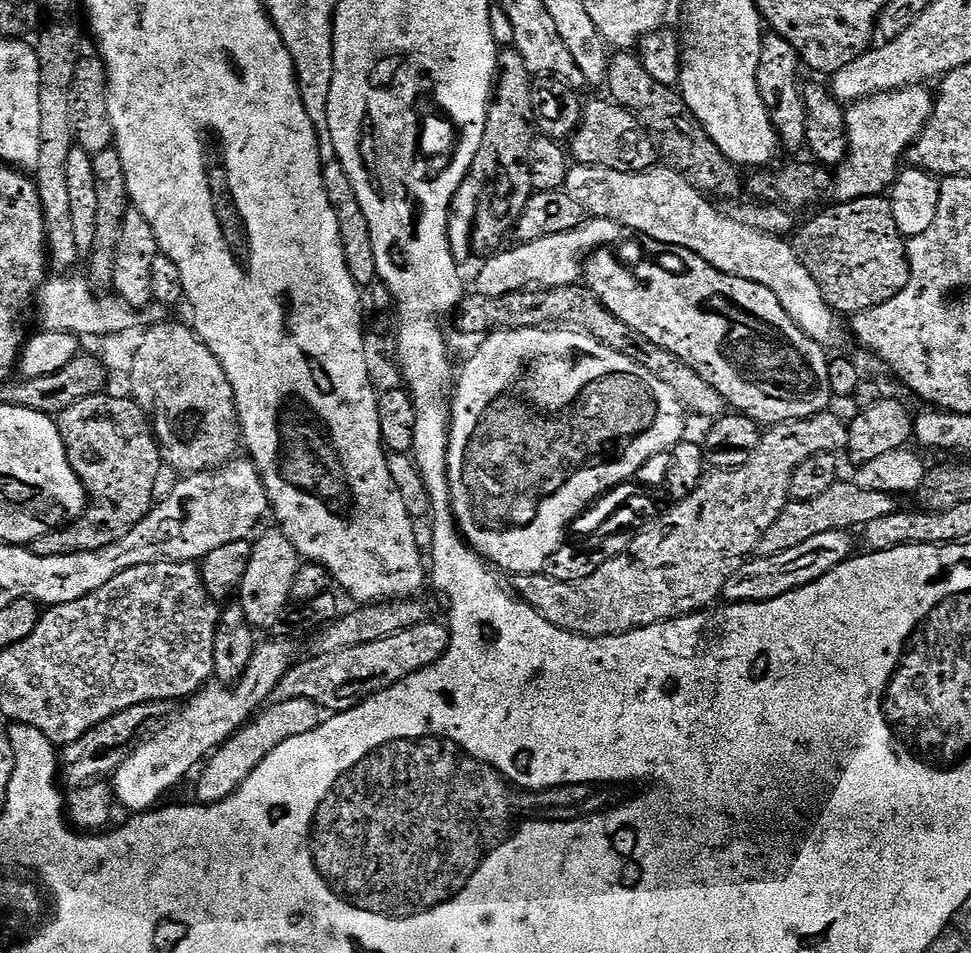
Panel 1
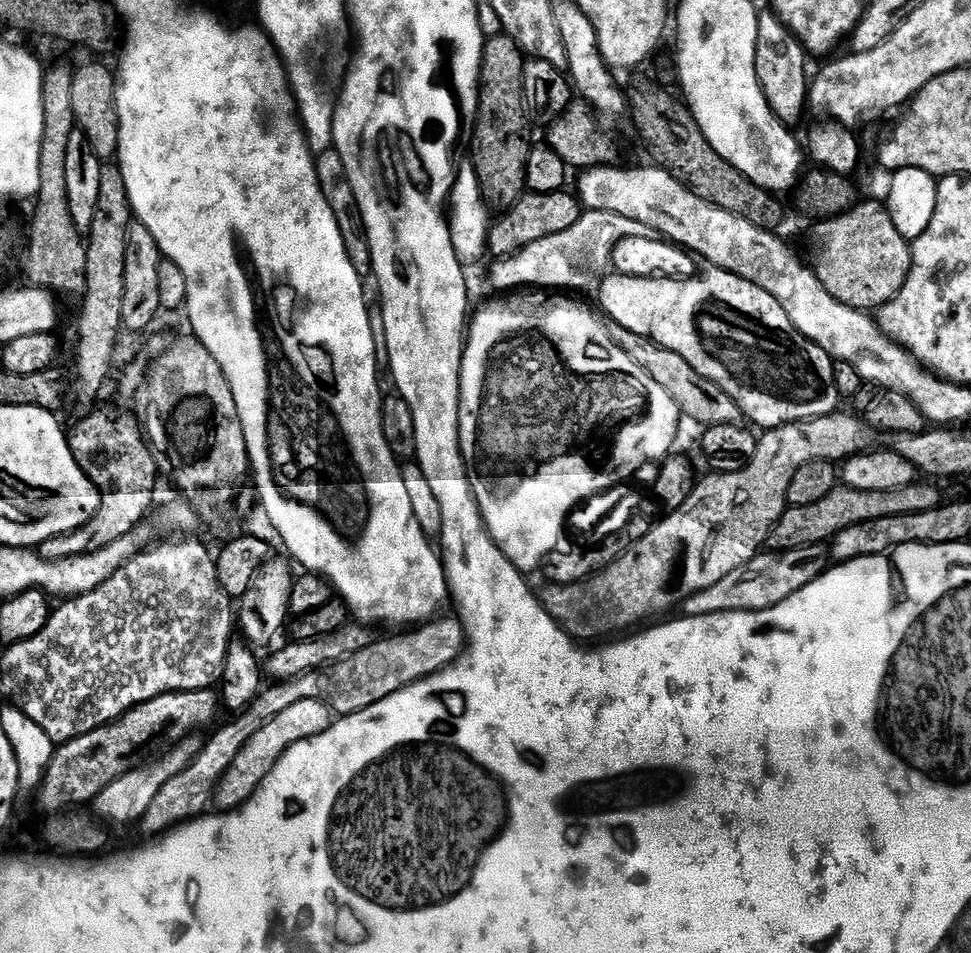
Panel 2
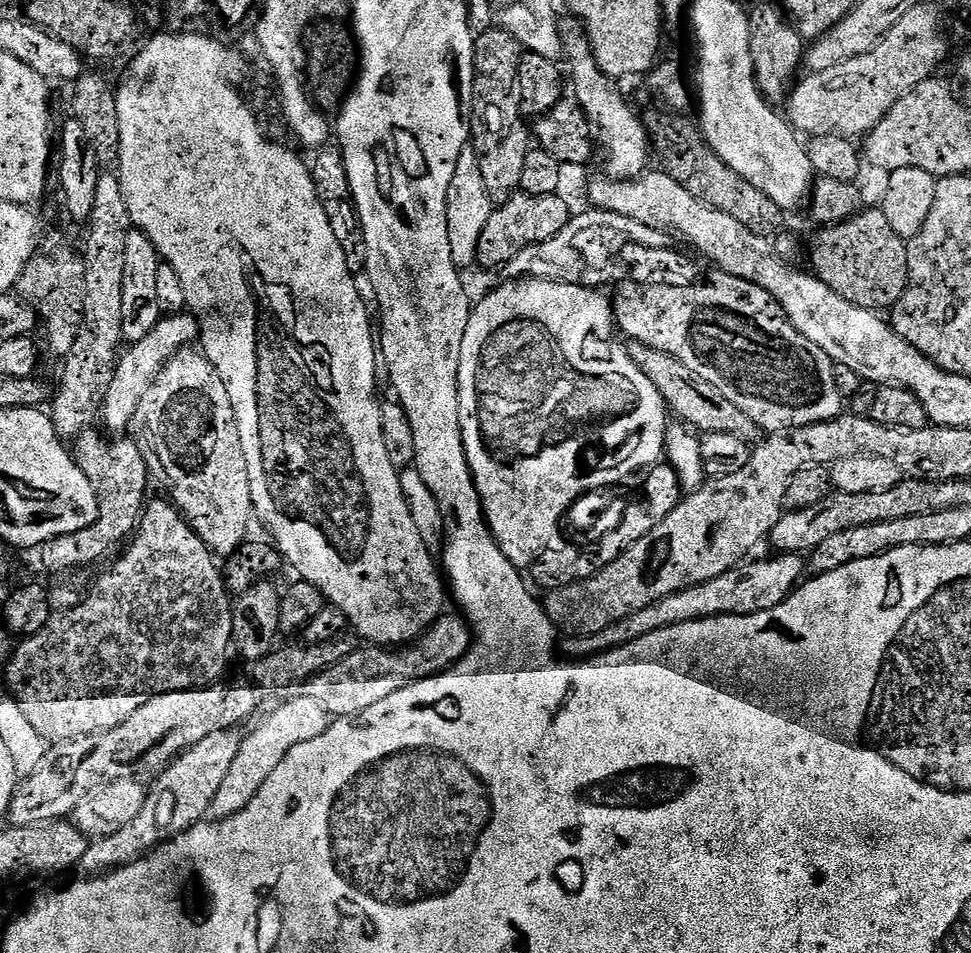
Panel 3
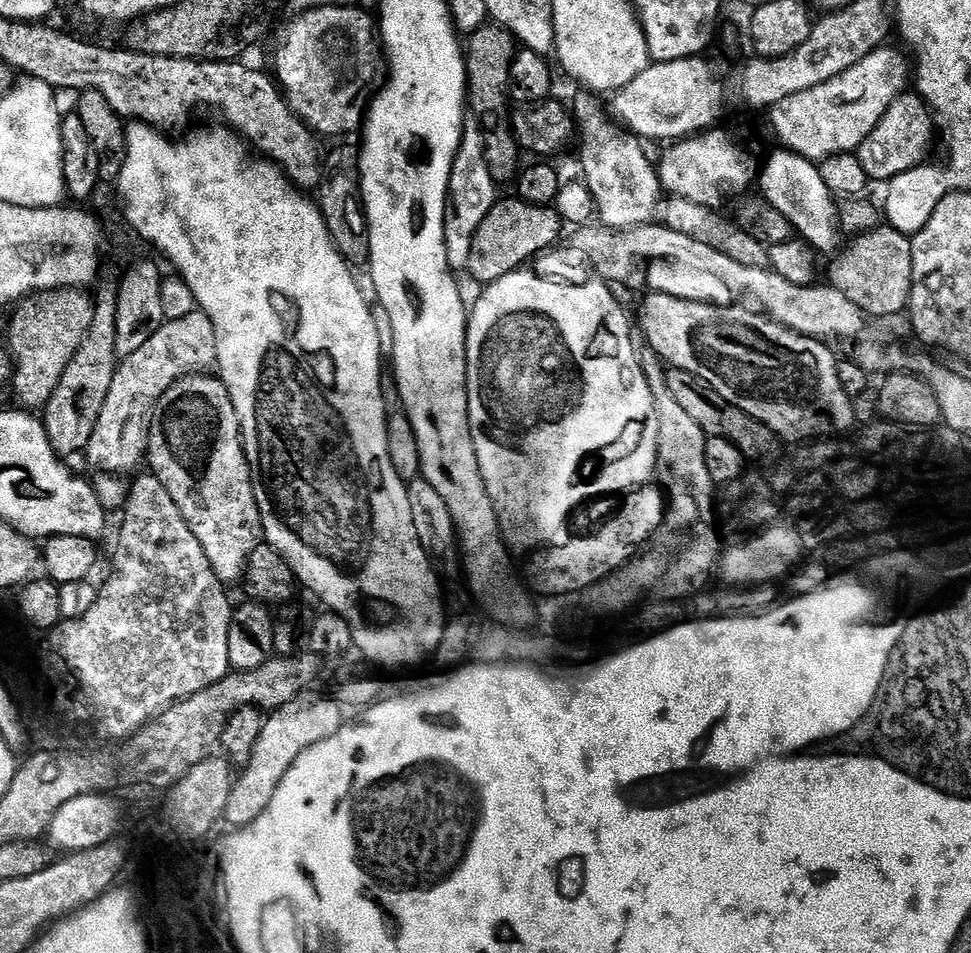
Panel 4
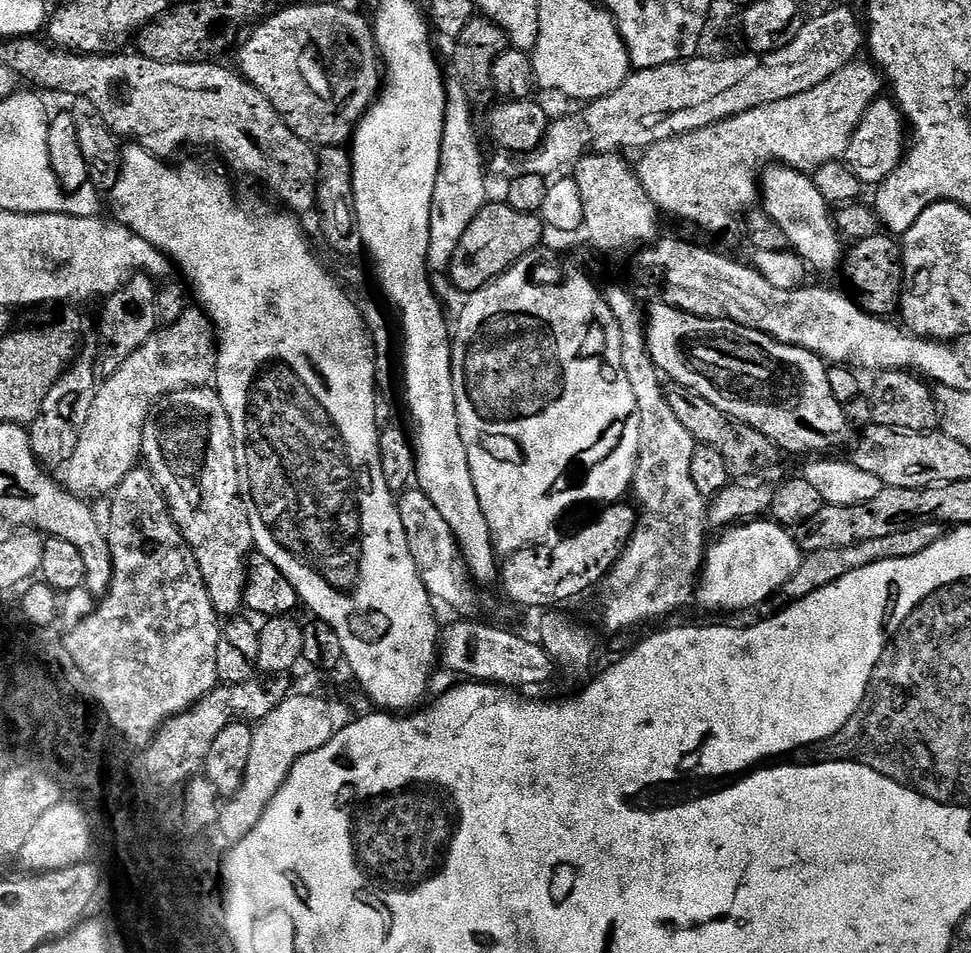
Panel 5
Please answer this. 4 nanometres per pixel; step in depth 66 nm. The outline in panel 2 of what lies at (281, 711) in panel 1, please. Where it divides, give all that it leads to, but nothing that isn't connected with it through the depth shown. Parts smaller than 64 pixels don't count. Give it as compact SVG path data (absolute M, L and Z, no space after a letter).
M299 700L294 702L294 706L282 710L282 714L270 718L270 722L266 722L266 726L262 726L262 730L258 730L258 734L254 734L254 738L250 738L250 742L242 746L239 754L232 759L230 766L219 777L214 788L217 809L235 810L239 808L255 791L262 777L267 775L268 769L280 761L285 750L306 738L314 738L322 734L332 725L333 719L332 709L317 700Z

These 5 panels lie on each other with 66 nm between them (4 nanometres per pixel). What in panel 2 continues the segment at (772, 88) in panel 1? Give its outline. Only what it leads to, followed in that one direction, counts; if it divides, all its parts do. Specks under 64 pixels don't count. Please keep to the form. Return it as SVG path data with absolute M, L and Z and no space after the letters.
M761 11L756 47L758 82L766 94L770 110L783 124L789 126L796 126L796 123L803 118L804 104L806 108L810 100L810 72L808 76L804 59L806 59L804 45L792 35L788 27L771 11Z

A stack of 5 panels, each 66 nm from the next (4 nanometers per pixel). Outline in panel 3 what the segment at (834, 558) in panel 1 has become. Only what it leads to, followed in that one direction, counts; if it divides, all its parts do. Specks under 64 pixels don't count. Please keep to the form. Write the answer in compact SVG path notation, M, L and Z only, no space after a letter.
M776 554L773 560L756 560L753 564L741 563L726 570L726 574L718 574L718 578L710 578L710 582L702 582L694 586L670 594L650 606L646 610L636 610L626 618L606 626L606 630L598 630L598 634L574 636L571 634L559 641L558 648L565 652L572 662L590 660L604 652L613 652L627 644L633 644L638 638L646 638L646 634L654 634L663 628L678 626L695 620L705 620L711 616L749 616L762 614L766 610L774 610L796 591L806 576L806 560L800 554Z

